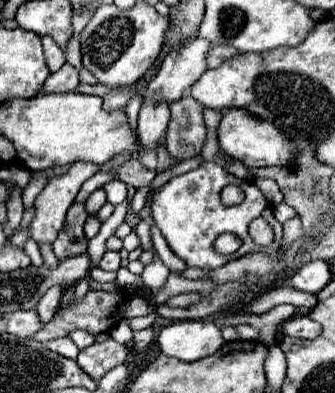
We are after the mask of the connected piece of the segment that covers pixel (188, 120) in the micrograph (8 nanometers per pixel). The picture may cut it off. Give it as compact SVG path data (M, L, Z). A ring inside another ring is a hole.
M184 95L182 99L170 103L172 119L168 123L166 133L166 149L176 161L184 161L200 155L206 139L206 123L204 123L204 107L192 99L192 95Z

